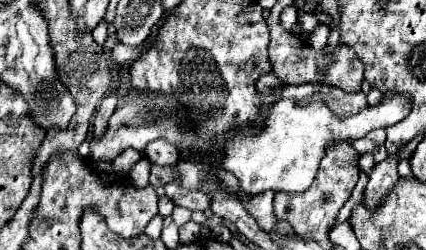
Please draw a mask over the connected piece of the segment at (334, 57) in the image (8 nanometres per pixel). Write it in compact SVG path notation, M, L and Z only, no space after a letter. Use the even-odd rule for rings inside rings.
M269 25L271 31L271 43L269 43L269 61L273 65L273 73L283 81L283 83L327 83L331 87L339 87L345 93L357 93L361 91L363 83L363 61L355 55L355 51L349 45L339 43L333 53L327 53L325 49L313 51L313 47L303 41L303 37L283 31L277 25Z

